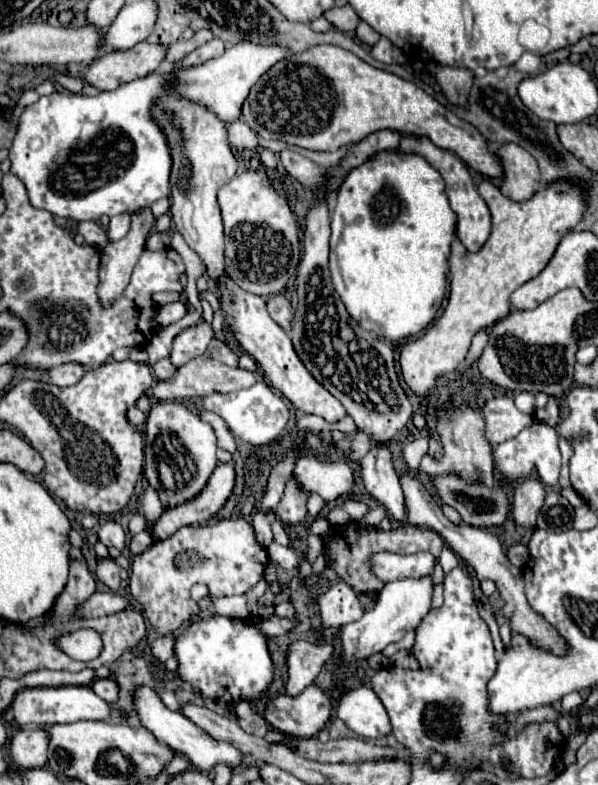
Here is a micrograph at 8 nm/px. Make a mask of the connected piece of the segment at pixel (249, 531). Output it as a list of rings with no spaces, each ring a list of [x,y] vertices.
[[[242,517],[217,520],[211,526],[183,526],[173,536],[153,542],[151,548],[133,556],[129,590],[139,600],[147,620],[159,634],[173,634],[193,618],[189,596],[195,584],[207,584],[213,596],[235,596],[251,590],[263,576],[269,558],[255,540],[253,526]]]

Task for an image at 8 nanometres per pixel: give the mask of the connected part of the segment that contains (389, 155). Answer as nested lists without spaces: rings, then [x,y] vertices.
[[[379,152],[373,158],[369,158],[365,164],[361,164],[359,168],[355,168],[347,180],[343,182],[339,196],[337,196],[337,204],[333,210],[333,218],[331,218],[331,256],[329,256],[329,266],[331,266],[331,278],[333,278],[333,286],[337,290],[337,294],[341,296],[341,302],[345,304],[347,312],[351,314],[351,318],[355,318],[359,322],[359,326],[363,326],[363,330],[375,332],[379,334],[379,338],[383,340],[403,340],[409,336],[419,334],[421,330],[425,330],[433,318],[436,317],[439,308],[443,302],[443,296],[446,296],[449,283],[447,280],[447,260],[449,260],[449,244],[455,238],[455,224],[457,224],[457,216],[449,206],[447,194],[445,194],[445,184],[441,174],[431,168],[421,156],[415,154],[401,154],[399,152]]]

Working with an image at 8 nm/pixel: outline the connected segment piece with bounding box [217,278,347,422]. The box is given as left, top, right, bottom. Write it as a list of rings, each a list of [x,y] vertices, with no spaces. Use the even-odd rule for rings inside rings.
[[[223,278],[223,286],[219,286],[217,290],[219,290],[221,308],[225,312],[227,328],[233,330],[235,338],[245,348],[245,352],[255,358],[255,362],[259,364],[259,368],[263,370],[263,374],[267,376],[267,380],[271,382],[273,388],[277,388],[297,410],[321,416],[327,422],[339,422],[341,418],[347,416],[341,402],[329,390],[325,390],[311,376],[311,372],[303,366],[303,362],[299,360],[299,356],[293,350],[289,334],[269,316],[269,312],[265,308],[265,300],[261,296],[241,290],[229,278]]]

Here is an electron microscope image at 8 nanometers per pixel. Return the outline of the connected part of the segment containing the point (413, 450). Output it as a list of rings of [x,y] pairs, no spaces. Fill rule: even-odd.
[[[417,438],[417,440],[409,442],[403,448],[403,458],[405,458],[405,462],[407,462],[407,466],[411,470],[417,470],[419,468],[421,458],[427,454],[427,446],[429,446],[429,440],[427,438]]]

